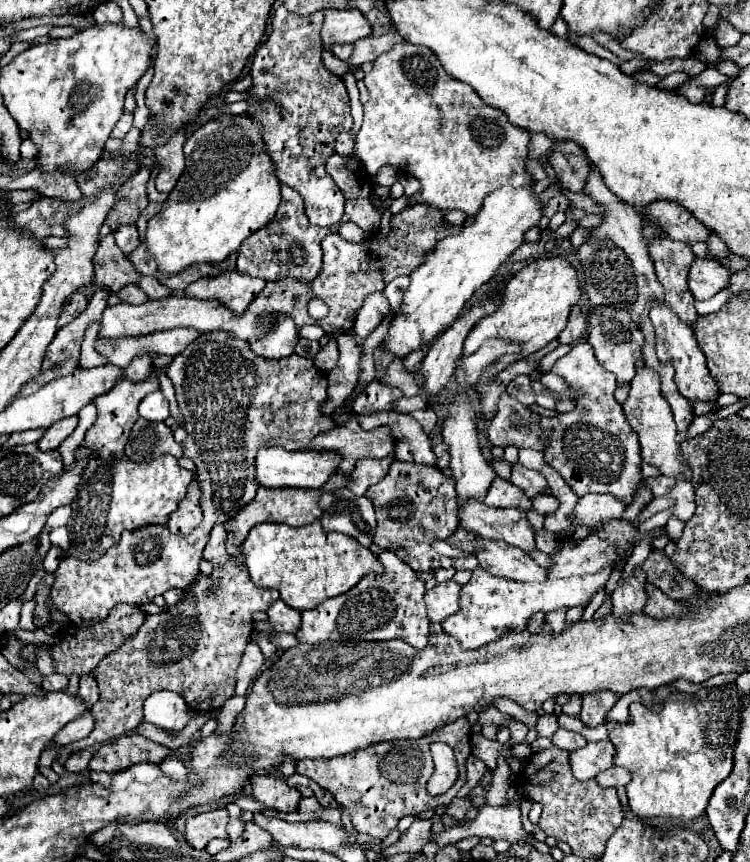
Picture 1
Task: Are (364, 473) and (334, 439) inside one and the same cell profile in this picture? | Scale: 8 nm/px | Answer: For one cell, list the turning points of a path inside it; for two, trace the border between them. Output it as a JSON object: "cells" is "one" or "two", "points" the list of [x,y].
{"cells":"two","points":[[348,475],[355,469],[355,466],[357,465],[358,461],[365,461],[366,459],[384,460],[388,457],[395,458]]}

